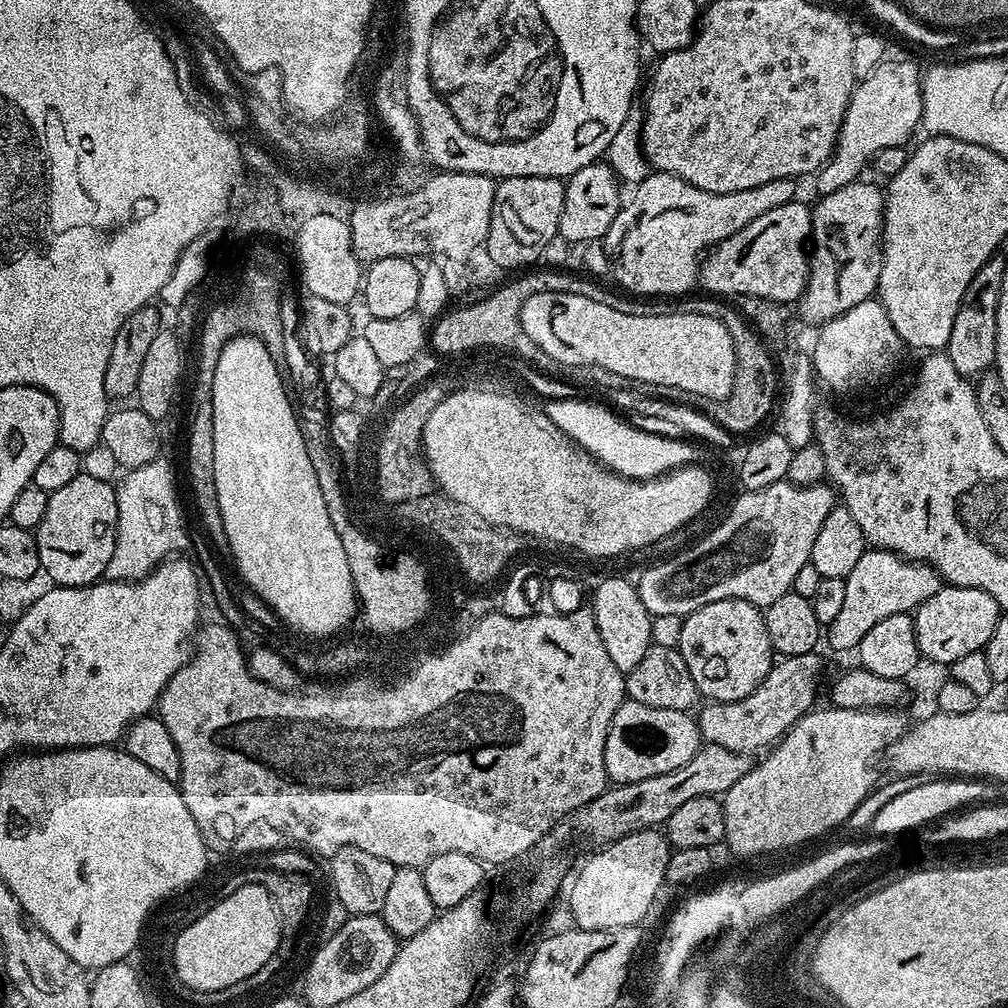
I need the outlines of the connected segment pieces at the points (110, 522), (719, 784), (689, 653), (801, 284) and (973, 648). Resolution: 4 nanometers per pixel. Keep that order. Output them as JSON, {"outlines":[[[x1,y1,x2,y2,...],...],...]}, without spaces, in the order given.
{"outlines":[[[82,474,62,486,62,490,48,493,46,514,42,514,42,522,34,530,38,558,43,575,52,579,53,585,62,588,85,588,88,584,95,584,101,579,106,570,107,563,114,553,116,531,118,530,118,502,117,489,96,476]],[[704,744,686,762,686,766,678,766,678,770,670,770,670,774,658,774,658,778,642,778,642,782,630,782,609,786,594,802,582,806,573,812,570,825,580,836,585,836,592,846,613,844,626,834,641,832,644,828,659,829,668,821,670,814,678,810,678,806,690,802,690,798,703,796,723,797,725,792,738,782,738,778,746,775,753,766,751,755,726,750,722,746]],[[719,600,691,612,684,617,678,647,701,697,721,704,754,694,774,663,764,613,745,600]],[[797,198,758,214,750,226,742,226,738,234,730,234,711,249,700,265,699,287,720,298,757,296,786,305,799,301,808,285,812,234,812,210,802,200]],[[941,586,938,594,926,598,926,602,922,602,914,613,914,634,918,638,920,655,925,661,933,660,936,664,950,666,966,654,983,652,1001,617,998,602,994,602,994,598,990,598,990,594,986,594,986,590]]]}

